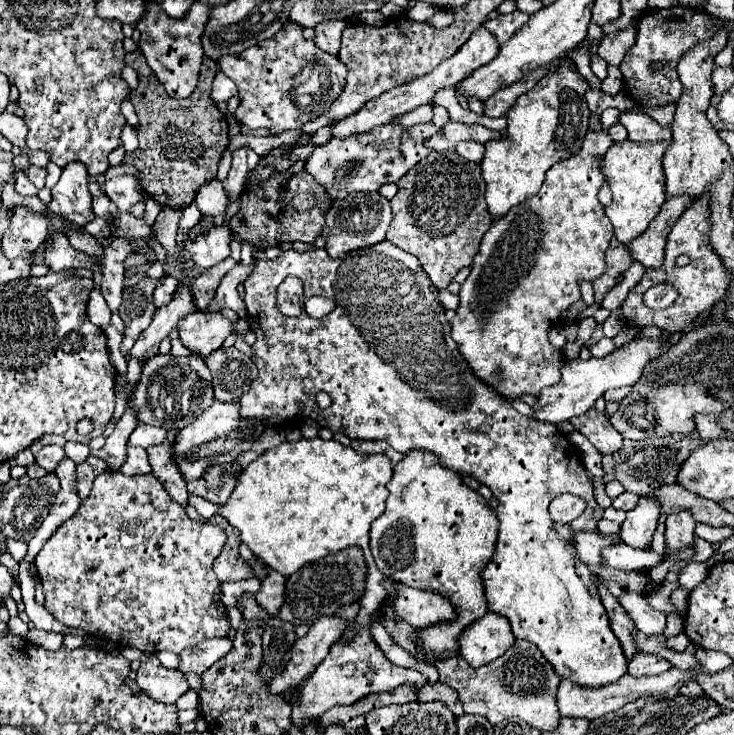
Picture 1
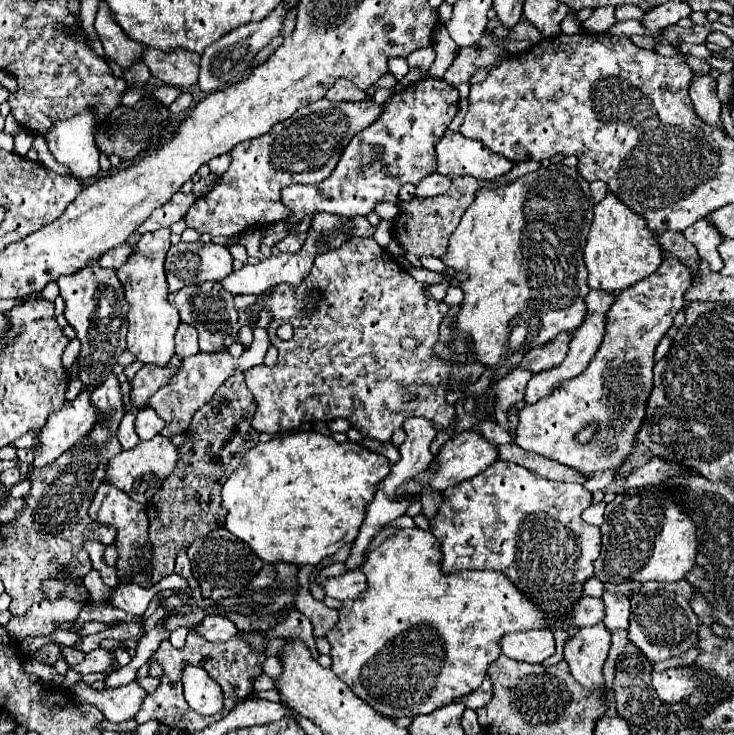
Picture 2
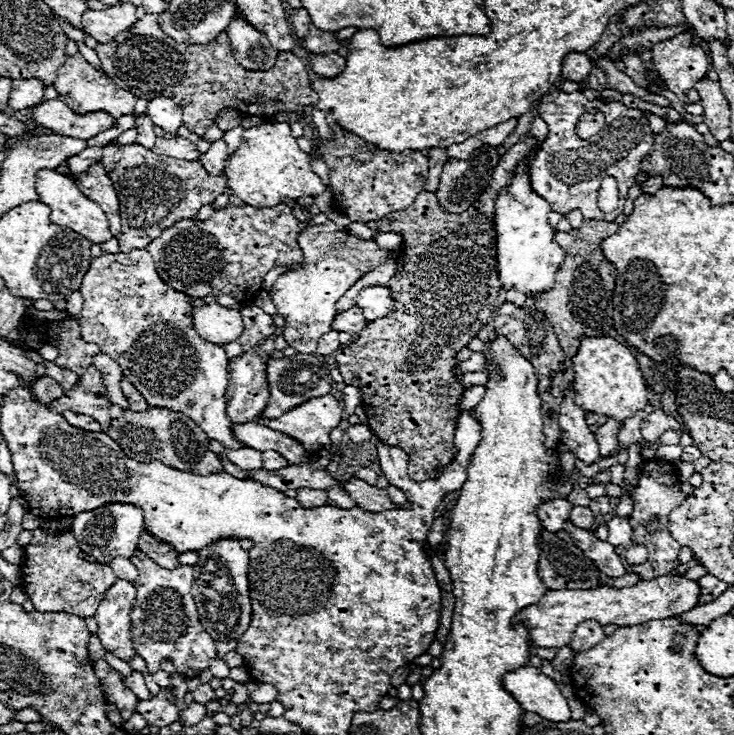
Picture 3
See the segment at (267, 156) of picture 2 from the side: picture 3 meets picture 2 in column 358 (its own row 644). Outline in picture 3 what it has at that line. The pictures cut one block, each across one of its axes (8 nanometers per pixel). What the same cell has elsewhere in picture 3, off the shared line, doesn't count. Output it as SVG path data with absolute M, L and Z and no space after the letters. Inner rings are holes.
M116 580L106 590L94 618L98 620L96 636L102 646L120 660L132 658L136 652L130 640L130 610L136 598L136 588L128 580Z

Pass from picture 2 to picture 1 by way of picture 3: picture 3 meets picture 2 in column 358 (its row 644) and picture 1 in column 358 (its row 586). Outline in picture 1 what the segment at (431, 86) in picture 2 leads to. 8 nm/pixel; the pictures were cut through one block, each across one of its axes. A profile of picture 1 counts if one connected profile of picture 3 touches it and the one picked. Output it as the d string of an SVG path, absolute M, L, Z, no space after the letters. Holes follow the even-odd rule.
M428 122L420 126L400 126L390 124L376 128L368 134L336 140L318 146L306 160L304 170L328 192L330 198L346 198L352 192L374 192L386 182L398 182L410 168L414 168L432 150L424 146L424 138L434 134L438 128Z

